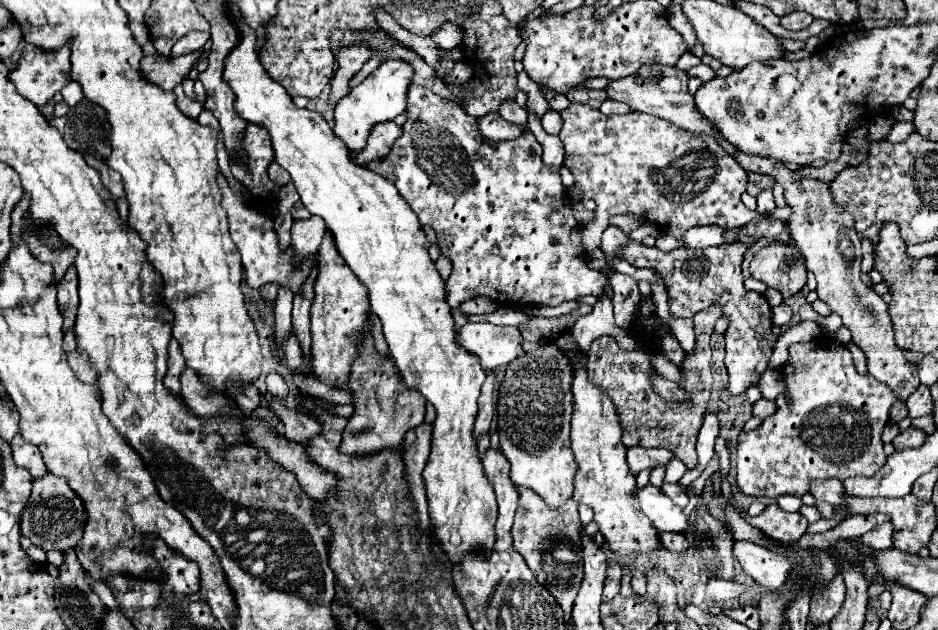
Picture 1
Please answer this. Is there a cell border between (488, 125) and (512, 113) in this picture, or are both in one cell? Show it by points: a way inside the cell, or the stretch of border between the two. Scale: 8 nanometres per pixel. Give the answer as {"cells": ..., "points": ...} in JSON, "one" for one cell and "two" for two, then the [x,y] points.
{"cells":"two","points":[[499,113],[499,116],[502,116],[503,120],[506,120],[511,124],[515,124],[515,126],[523,127],[524,129]]}

